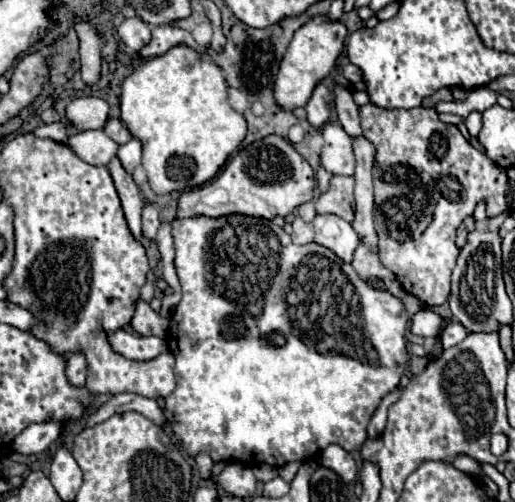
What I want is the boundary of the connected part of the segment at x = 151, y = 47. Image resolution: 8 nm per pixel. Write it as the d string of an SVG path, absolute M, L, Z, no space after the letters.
M155 26L153 28L153 38L151 42L141 50L137 52L139 58L147 60L147 58L155 58L155 56L161 56L165 54L169 48L173 48L175 44L187 44L191 48L195 48L197 52L205 52L203 46L199 46L191 32L187 30L181 30L181 28L175 28L175 26Z

